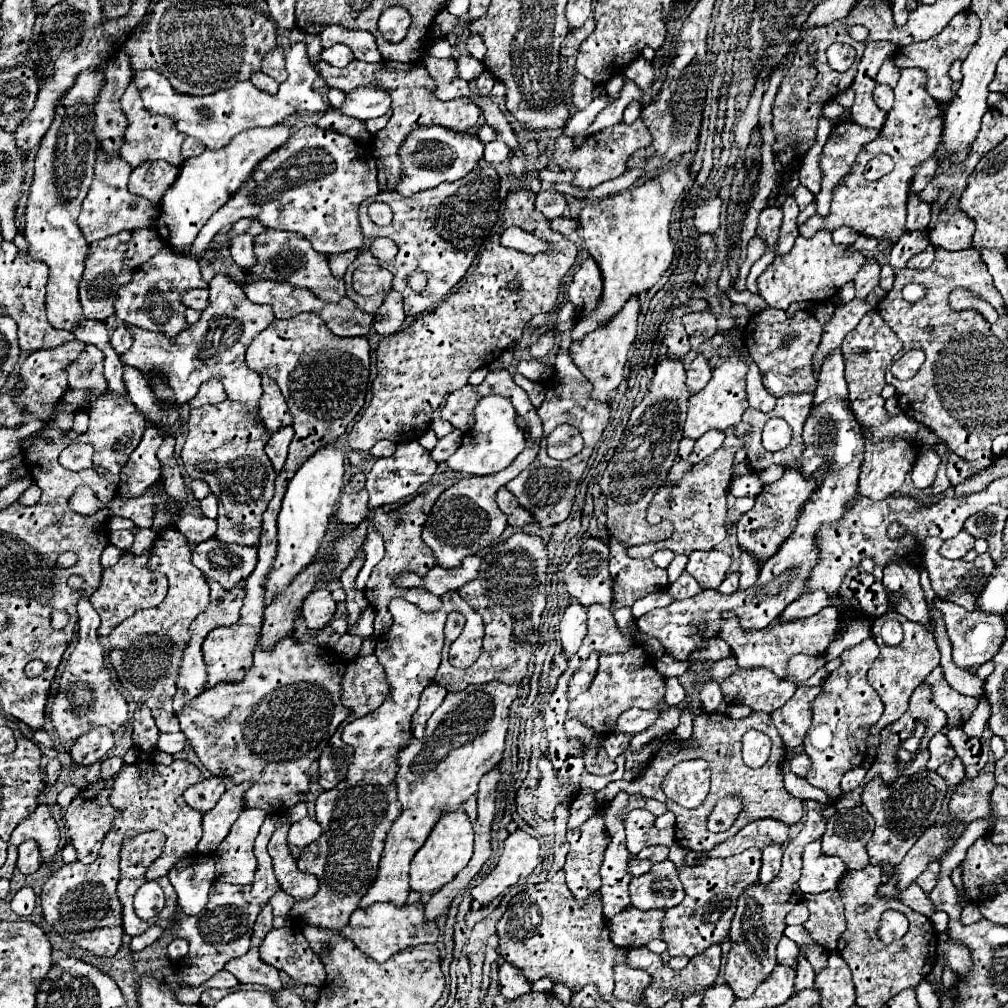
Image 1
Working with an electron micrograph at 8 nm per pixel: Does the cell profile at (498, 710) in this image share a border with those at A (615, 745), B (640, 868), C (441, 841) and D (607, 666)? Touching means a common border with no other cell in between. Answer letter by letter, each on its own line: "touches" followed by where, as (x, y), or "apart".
A: apart
B: apart
C: touches (424, 843)
D: apart

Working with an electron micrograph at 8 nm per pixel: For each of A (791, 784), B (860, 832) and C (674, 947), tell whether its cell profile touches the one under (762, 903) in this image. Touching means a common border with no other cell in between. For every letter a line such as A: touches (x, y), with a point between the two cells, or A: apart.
A: touches (814, 800)
B: touches (825, 828)
C: touches (736, 906)

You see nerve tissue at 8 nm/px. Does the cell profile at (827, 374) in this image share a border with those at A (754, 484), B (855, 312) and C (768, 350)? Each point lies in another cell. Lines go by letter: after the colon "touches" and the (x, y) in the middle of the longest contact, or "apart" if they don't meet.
A: apart
B: touches (826, 356)
C: touches (817, 382)

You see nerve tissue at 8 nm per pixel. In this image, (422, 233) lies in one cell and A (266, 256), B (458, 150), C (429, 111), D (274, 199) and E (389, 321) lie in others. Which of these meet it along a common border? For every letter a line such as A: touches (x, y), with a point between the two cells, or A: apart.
A: touches (344, 286)
B: touches (435, 186)
C: touches (387, 192)
D: touches (359, 221)
E: touches (403, 303)

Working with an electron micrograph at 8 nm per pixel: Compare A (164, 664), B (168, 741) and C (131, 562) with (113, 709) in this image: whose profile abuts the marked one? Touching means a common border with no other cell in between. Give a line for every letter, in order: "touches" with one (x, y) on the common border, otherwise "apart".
A: touches (107, 662)
B: apart
C: touches (98, 616)

